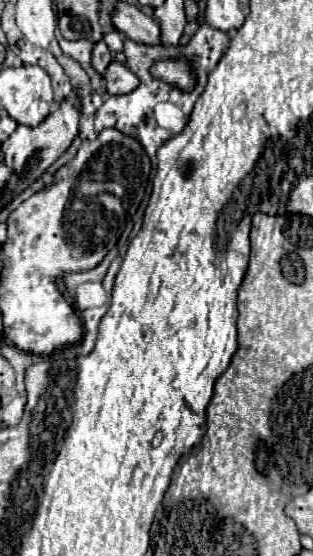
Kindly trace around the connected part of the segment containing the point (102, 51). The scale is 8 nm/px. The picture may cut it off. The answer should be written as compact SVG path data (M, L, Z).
M104 40L96 42L96 46L94 46L94 50L92 50L92 66L96 68L96 72L104 74L104 70L108 68L110 62L112 62L112 54L110 54L106 42L104 42Z

